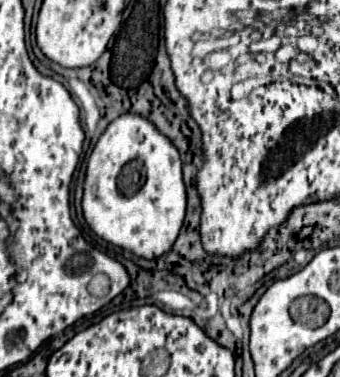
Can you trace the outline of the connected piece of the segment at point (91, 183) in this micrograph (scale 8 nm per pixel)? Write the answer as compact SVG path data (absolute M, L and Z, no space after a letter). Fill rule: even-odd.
M138 113L116 117L88 159L82 209L98 237L138 257L154 259L172 249L186 213L182 161L174 143Z

